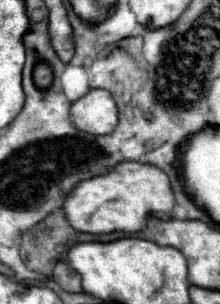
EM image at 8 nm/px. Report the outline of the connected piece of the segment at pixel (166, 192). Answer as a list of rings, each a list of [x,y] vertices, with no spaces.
[[[124,160],[110,168],[106,174],[92,176],[76,184],[72,194],[66,196],[62,210],[70,226],[78,232],[108,234],[108,232],[138,232],[144,228],[148,216],[170,218],[174,206],[174,194],[168,176],[156,166]]]

